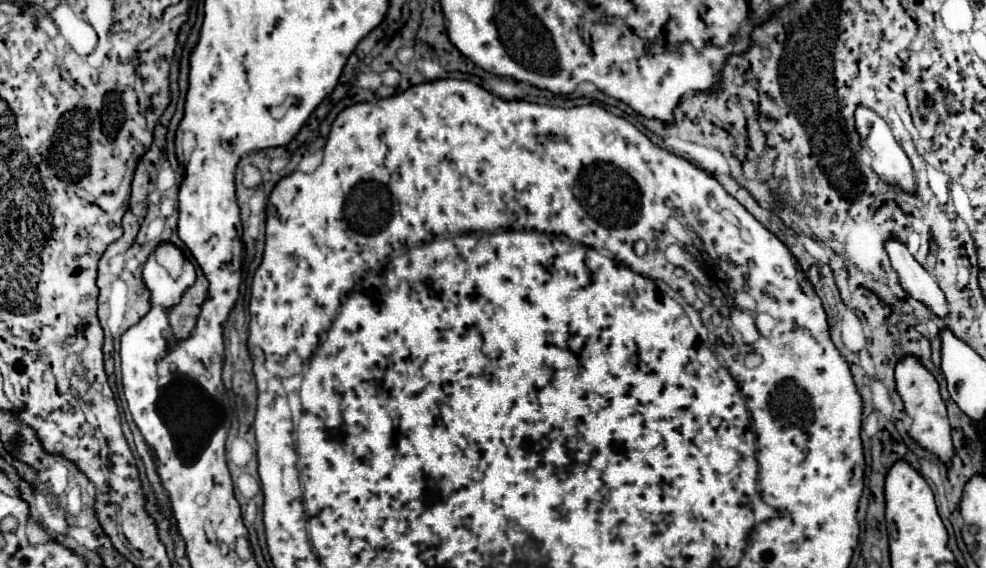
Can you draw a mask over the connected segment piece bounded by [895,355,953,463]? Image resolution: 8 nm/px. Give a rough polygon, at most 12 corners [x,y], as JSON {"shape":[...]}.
{"shape":[[917,355],[895,367],[909,435],[949,463],[951,427],[939,383]]}

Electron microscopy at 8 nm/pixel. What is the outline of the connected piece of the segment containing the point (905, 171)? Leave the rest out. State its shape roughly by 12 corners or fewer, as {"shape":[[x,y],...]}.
{"shape":[[865,105],[855,127],[873,171],[903,191],[915,191],[909,157],[891,127]]}

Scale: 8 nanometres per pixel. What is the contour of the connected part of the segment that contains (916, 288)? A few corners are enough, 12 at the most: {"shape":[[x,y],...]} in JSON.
{"shape":[[897,237],[885,251],[907,295],[935,315],[947,315],[947,301],[935,279]]}

